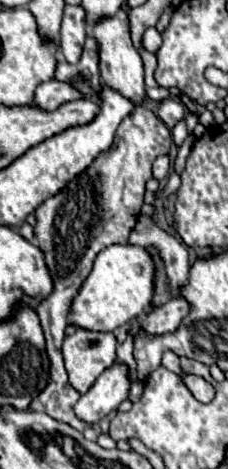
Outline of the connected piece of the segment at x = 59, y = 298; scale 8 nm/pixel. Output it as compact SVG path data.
M135 105L133 113L121 121L113 147L101 153L87 167L87 171L83 171L75 181L71 181L61 193L49 197L35 211L37 217L35 235L39 239L39 249L45 253L45 261L55 287L53 293L37 305L37 315L45 335L47 357L51 361L51 367L49 367L49 383L31 401L29 411L43 411L57 421L69 423L77 431L85 431L91 427L85 421L81 421L73 411L79 393L69 385L61 357L65 325L69 323L69 309L75 295L79 293L79 287L91 273L97 253L107 245L129 241L129 233L135 227L143 205L145 183L151 179L153 161L159 155L167 155L169 145L171 145L171 131L167 129L167 125L143 105Z

